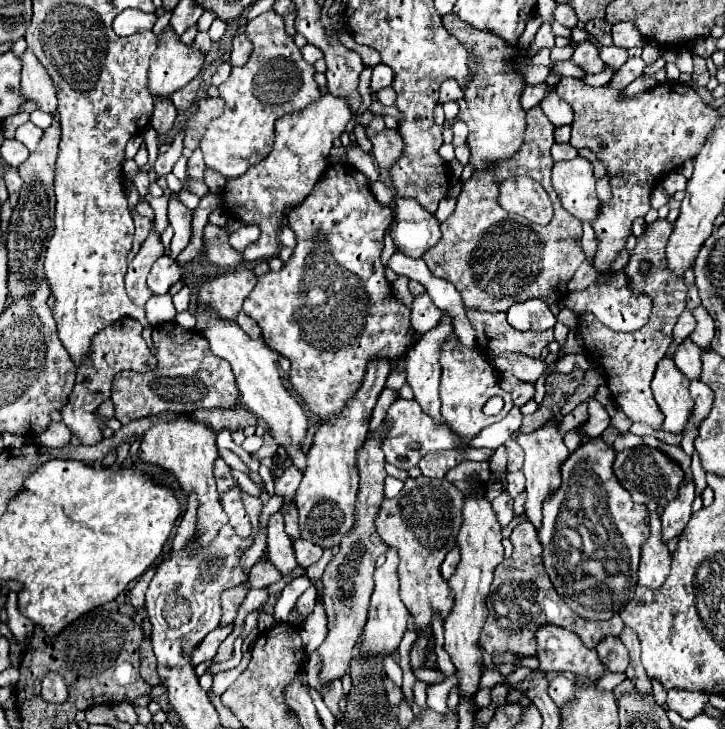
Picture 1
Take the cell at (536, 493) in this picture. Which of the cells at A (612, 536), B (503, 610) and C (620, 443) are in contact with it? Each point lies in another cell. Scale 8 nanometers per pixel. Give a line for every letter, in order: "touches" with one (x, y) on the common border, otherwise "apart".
A: touches (552, 492)
B: touches (532, 524)
C: apart

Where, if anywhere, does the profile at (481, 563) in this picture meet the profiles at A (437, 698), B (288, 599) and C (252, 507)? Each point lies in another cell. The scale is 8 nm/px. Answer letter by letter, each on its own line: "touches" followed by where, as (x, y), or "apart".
A: touches (458, 676)
B: apart
C: apart

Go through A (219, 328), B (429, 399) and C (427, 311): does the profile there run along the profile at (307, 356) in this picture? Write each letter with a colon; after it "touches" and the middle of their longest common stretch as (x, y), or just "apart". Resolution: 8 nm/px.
A: touches (269, 347)
B: touches (410, 347)
C: touches (410, 322)

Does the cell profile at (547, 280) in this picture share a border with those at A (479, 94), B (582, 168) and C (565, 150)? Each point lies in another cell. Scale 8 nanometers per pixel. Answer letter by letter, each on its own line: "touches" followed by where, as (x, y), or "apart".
A: touches (513, 153)
B: touches (559, 197)
C: touches (550, 152)

